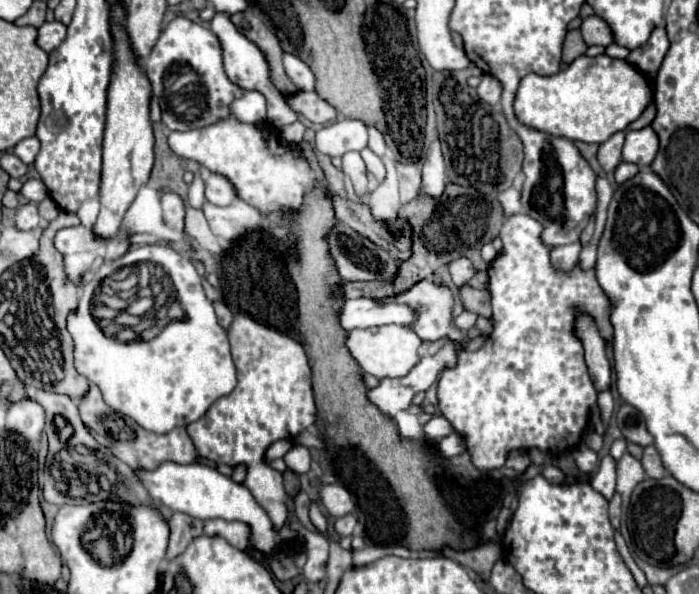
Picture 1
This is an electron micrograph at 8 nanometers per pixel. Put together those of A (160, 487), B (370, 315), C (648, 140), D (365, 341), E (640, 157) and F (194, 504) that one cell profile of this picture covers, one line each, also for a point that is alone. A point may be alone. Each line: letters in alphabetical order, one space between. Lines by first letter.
A F
B
C E
D

